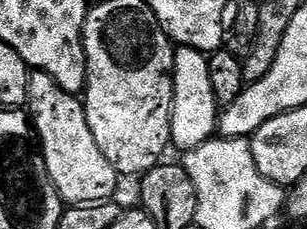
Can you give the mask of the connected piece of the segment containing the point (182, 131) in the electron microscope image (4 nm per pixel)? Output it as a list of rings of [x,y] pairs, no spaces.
[[[177,47],[173,53],[173,112],[171,113],[172,146],[178,147],[181,153],[193,151],[208,139],[214,138],[219,118],[219,104],[215,97],[215,89],[211,89],[211,69],[206,52],[196,51],[190,47]]]

